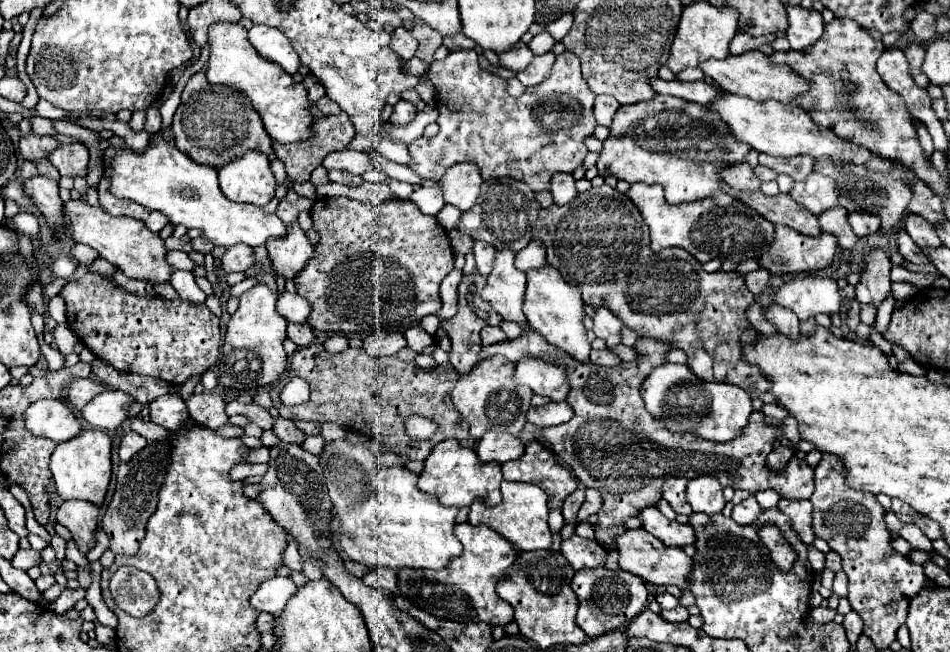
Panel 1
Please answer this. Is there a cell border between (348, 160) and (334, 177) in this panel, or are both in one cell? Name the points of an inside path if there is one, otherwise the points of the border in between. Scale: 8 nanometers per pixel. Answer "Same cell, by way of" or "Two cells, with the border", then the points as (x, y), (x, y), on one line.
Two cells, with the border (328, 170), (338, 169), (348, 171), (353, 175), (361, 176)

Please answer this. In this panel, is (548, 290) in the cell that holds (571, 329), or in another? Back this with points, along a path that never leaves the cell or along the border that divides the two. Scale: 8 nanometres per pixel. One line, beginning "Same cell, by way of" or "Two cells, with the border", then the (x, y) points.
Same cell, by way of (564, 309)

